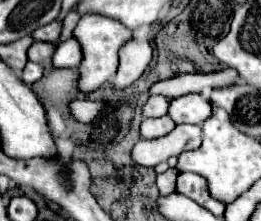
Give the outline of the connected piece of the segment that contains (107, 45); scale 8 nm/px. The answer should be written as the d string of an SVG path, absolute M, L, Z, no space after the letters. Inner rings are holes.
M81 16L79 24L73 30L73 38L79 42L81 54L83 54L81 64L73 68L77 72L77 84L75 86L79 92L91 94L115 76L117 60L119 60L119 56L117 56L119 48L133 38L133 32L129 28L125 28L123 24L119 24L117 20L109 20L105 16Z

